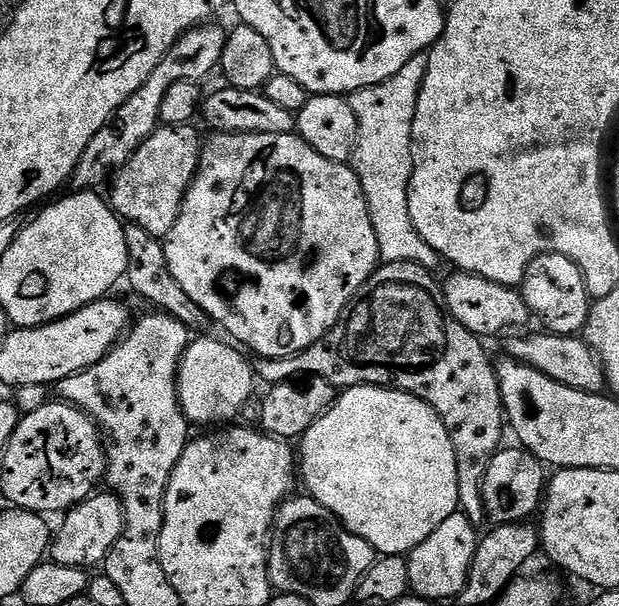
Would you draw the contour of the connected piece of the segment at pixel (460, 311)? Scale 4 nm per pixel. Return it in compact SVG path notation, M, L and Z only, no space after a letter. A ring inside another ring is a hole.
M461 271L451 272L451 277L444 281L442 285L442 296L446 299L446 310L468 331L472 331L475 337L487 339L486 337L498 337L501 333L509 334L511 331L522 331L527 328L526 325L532 321L532 314L528 303L524 303L524 295L517 288L492 283L492 279L484 279L475 273L463 273Z

